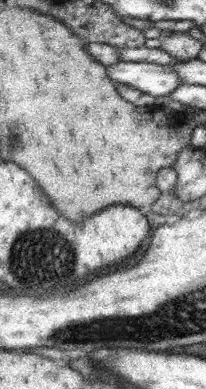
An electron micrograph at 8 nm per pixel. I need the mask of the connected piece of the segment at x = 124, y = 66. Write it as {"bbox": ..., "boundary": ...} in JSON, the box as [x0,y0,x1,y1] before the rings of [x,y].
{"bbox":[106,60,182,97],"boundary":[[[119,60],[116,64],[106,66],[106,69],[116,84],[129,85],[153,97],[168,95],[182,83],[169,65]]]}

